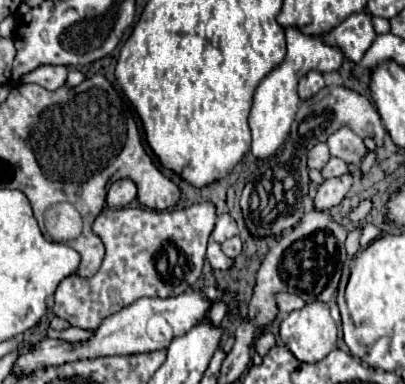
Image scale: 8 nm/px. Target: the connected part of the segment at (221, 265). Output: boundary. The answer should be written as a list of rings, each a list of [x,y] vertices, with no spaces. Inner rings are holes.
[[[214,240],[208,242],[208,252],[206,252],[206,260],[212,264],[214,270],[228,270],[234,266],[234,260],[228,258],[222,250],[220,244],[216,244]]]

